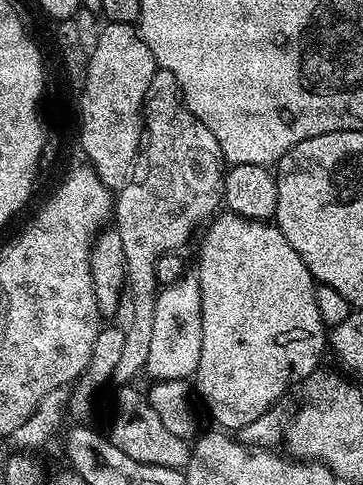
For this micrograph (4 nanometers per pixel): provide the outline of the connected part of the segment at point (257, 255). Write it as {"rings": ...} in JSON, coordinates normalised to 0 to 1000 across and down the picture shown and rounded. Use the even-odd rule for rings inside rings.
{"rings":[[[612,439],[581,449],[573,466],[579,470],[570,472],[567,487],[559,489],[556,503],[545,509],[540,565],[556,614],[556,709],[551,711],[551,753],[532,769],[529,790],[543,812],[545,806],[556,812],[556,823],[567,829],[581,860],[601,870],[592,874],[625,891],[650,893],[667,878],[691,874],[744,837],[774,825],[791,812],[785,806],[810,788],[818,792],[857,767],[879,761],[876,738],[884,736],[887,722],[898,724],[904,715],[904,676],[887,664],[882,637],[871,637],[871,604],[865,602],[871,577],[857,571],[854,557],[843,553],[837,538],[826,538],[826,522],[815,522],[815,513],[804,513],[804,505],[793,505],[793,489],[782,489],[782,480],[769,468],[744,456],[686,452],[642,439]]]}

